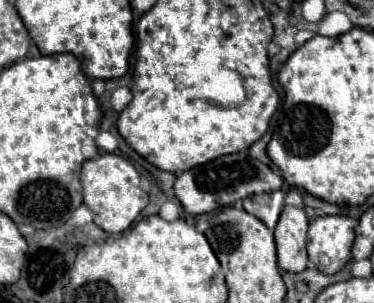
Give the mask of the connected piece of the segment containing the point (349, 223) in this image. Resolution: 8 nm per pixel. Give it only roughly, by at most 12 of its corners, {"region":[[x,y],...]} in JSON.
{"region":[[322,215],[307,253],[332,275],[348,263],[358,219]]}

